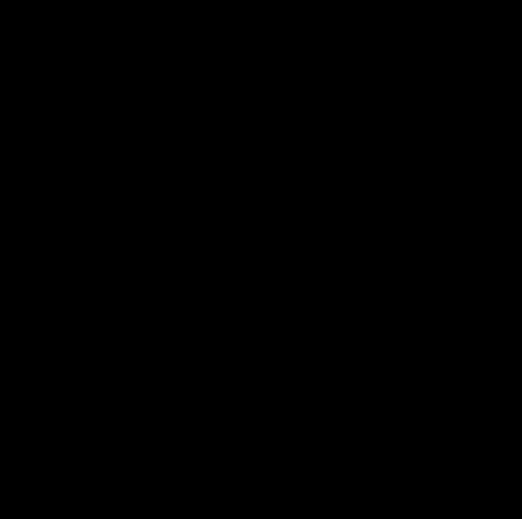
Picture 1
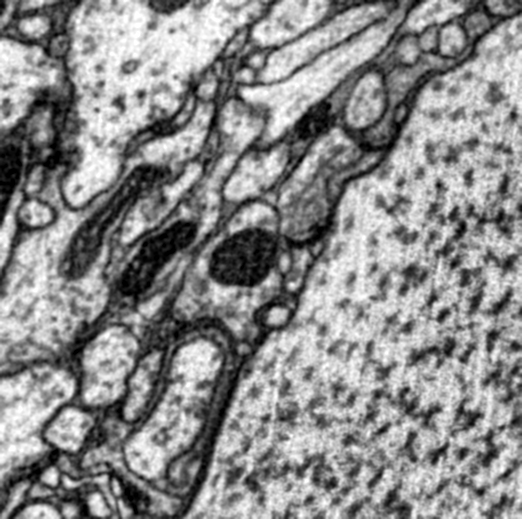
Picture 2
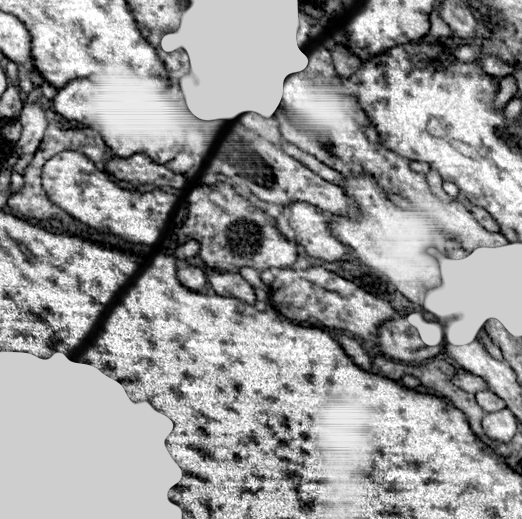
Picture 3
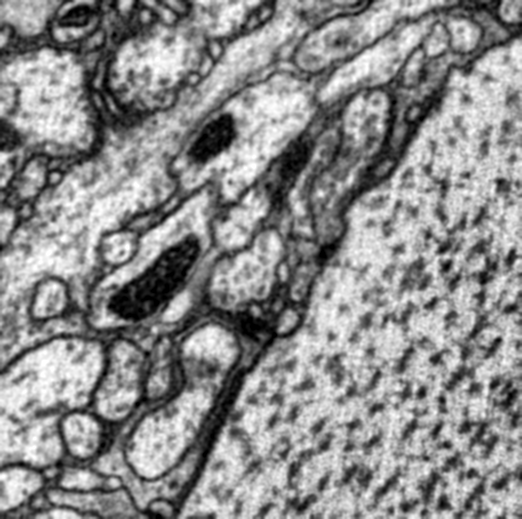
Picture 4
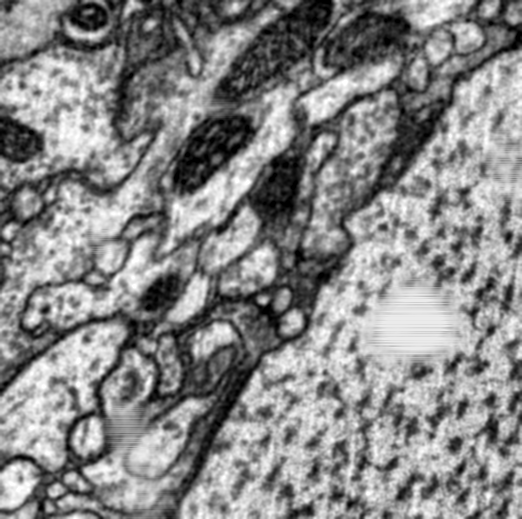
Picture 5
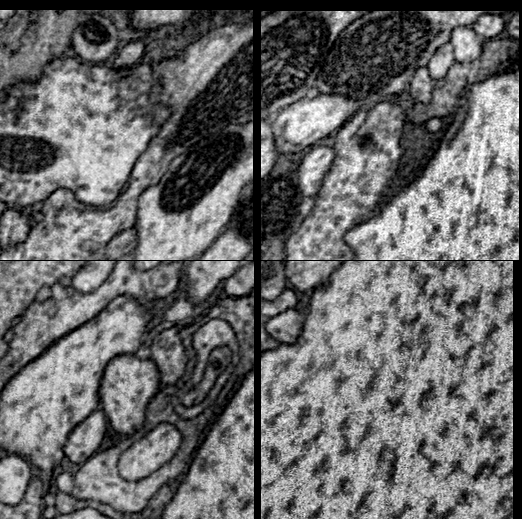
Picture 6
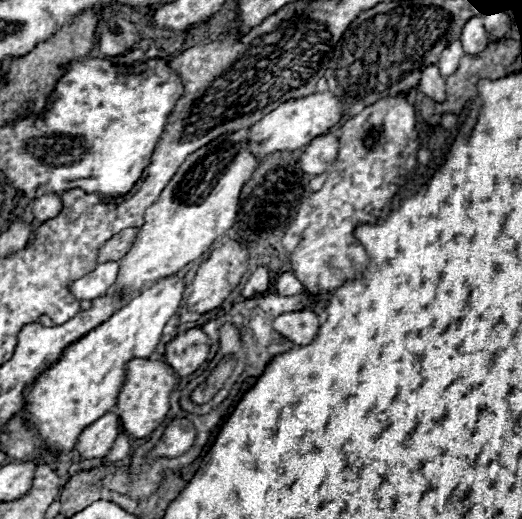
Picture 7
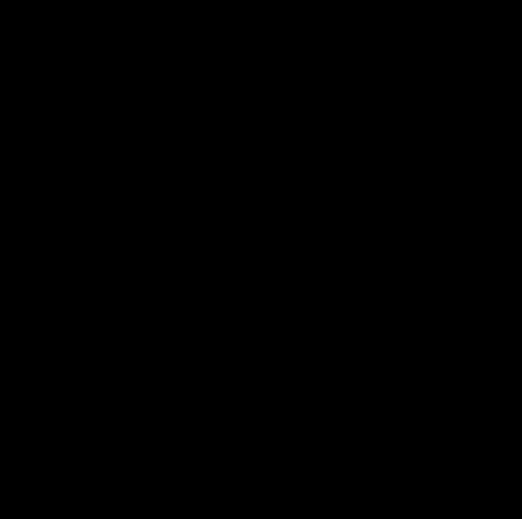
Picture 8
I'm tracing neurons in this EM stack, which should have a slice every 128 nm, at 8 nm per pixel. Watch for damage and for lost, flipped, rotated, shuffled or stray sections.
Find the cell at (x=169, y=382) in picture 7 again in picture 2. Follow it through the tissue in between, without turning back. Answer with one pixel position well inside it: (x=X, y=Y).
(x=107, y=360)

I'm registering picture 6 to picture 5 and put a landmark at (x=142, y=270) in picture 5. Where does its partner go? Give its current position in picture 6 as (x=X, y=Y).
(x=134, y=271)

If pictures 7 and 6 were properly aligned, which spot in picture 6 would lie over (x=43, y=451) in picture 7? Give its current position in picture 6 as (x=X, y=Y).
(x=35, y=452)

